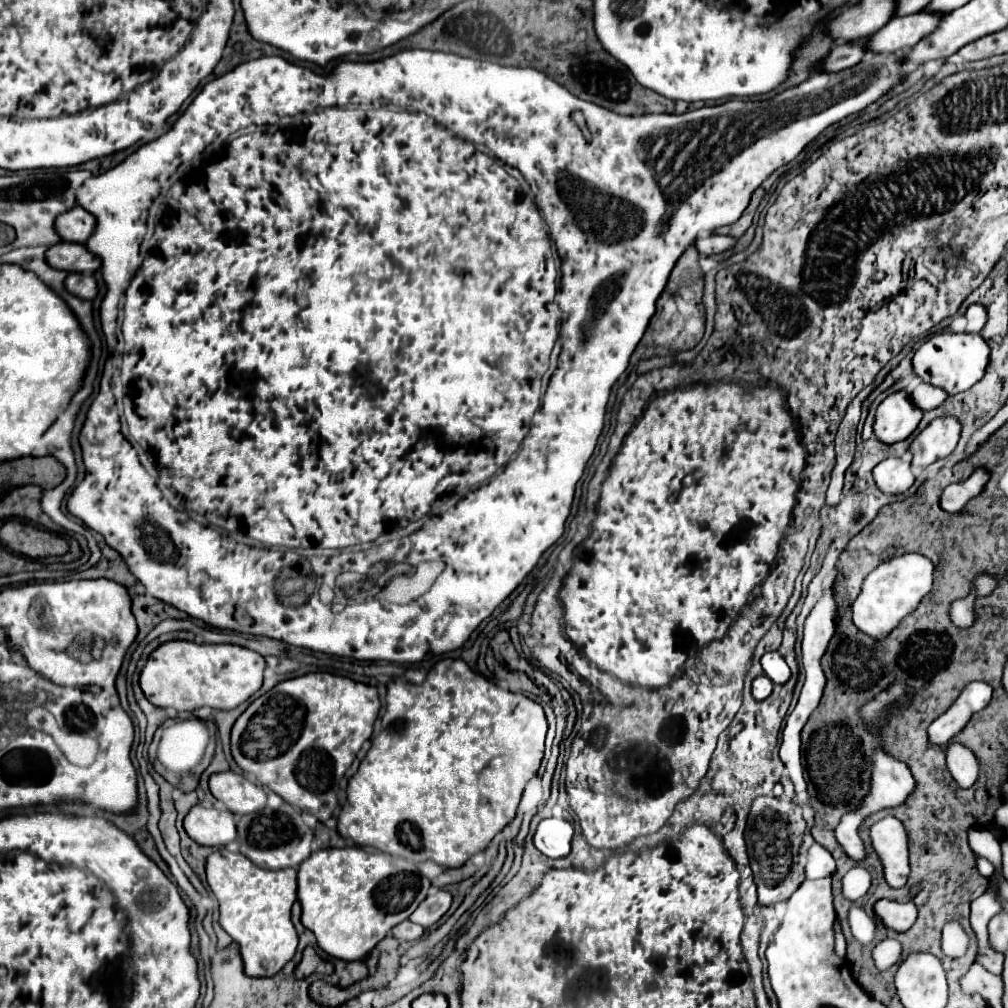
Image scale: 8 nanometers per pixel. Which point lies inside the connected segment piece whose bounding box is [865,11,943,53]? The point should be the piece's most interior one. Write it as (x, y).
(900, 32)

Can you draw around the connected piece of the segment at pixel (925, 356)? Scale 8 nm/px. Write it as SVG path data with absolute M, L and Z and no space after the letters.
M937 333L929 341L925 341L913 355L911 365L913 371L933 387L941 387L947 395L955 395L967 391L975 385L981 375L985 375L985 367L989 363L989 347L981 339L981 335L969 333Z

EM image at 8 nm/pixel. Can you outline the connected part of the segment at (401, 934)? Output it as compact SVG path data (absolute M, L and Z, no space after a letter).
M409 919L393 927L393 937L397 937L399 941L417 941L423 937L423 933L425 933L425 929L417 923L411 923Z

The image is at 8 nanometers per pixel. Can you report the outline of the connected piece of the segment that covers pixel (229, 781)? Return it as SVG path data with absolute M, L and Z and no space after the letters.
M233 771L213 773L209 777L209 789L213 797L223 801L225 807L235 815L257 813L267 803L267 795L261 787Z

